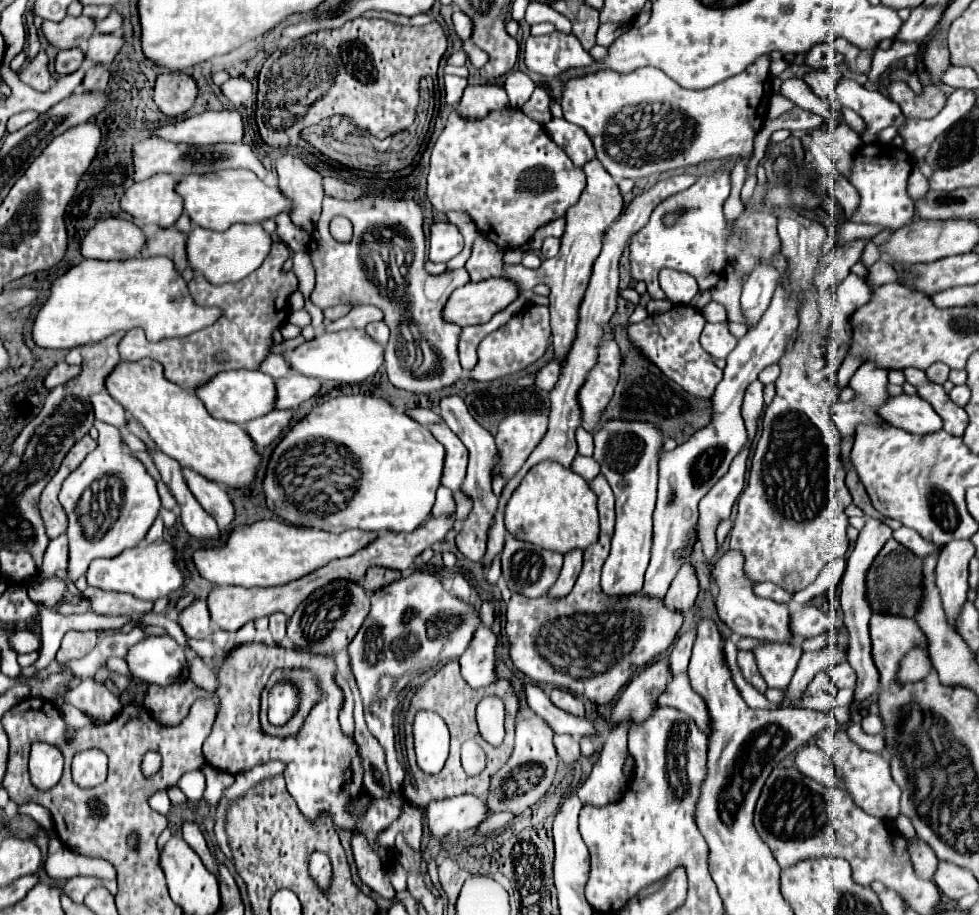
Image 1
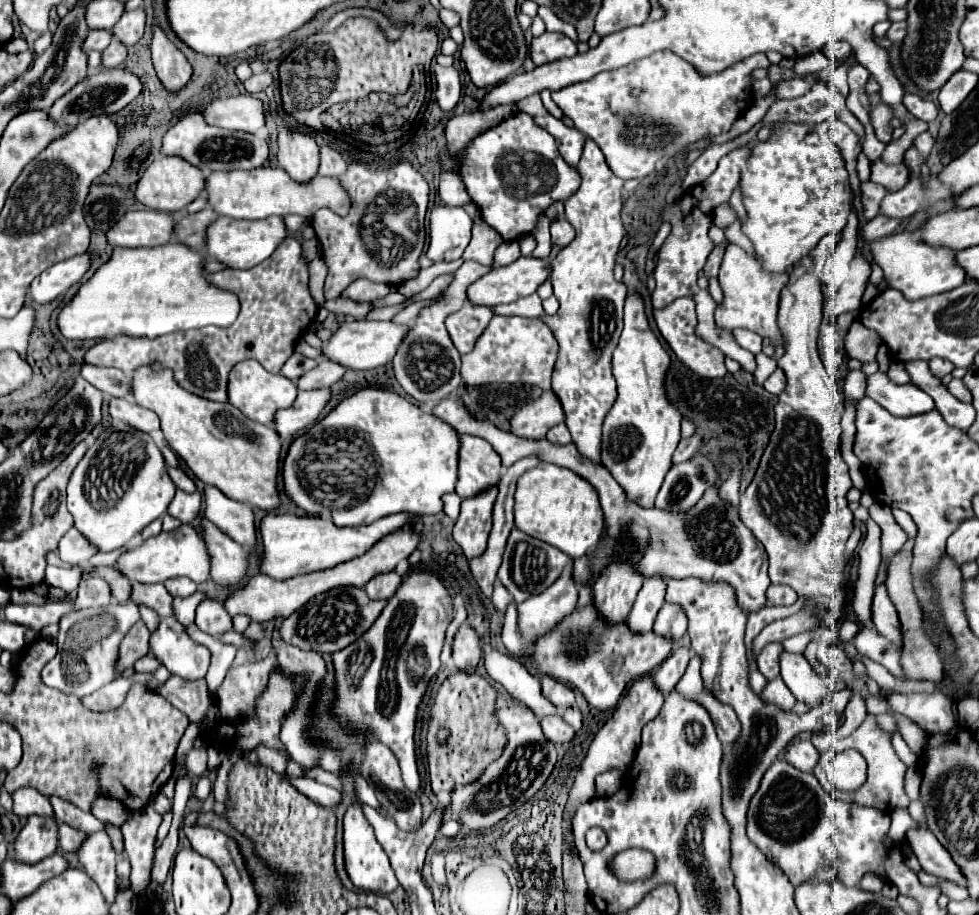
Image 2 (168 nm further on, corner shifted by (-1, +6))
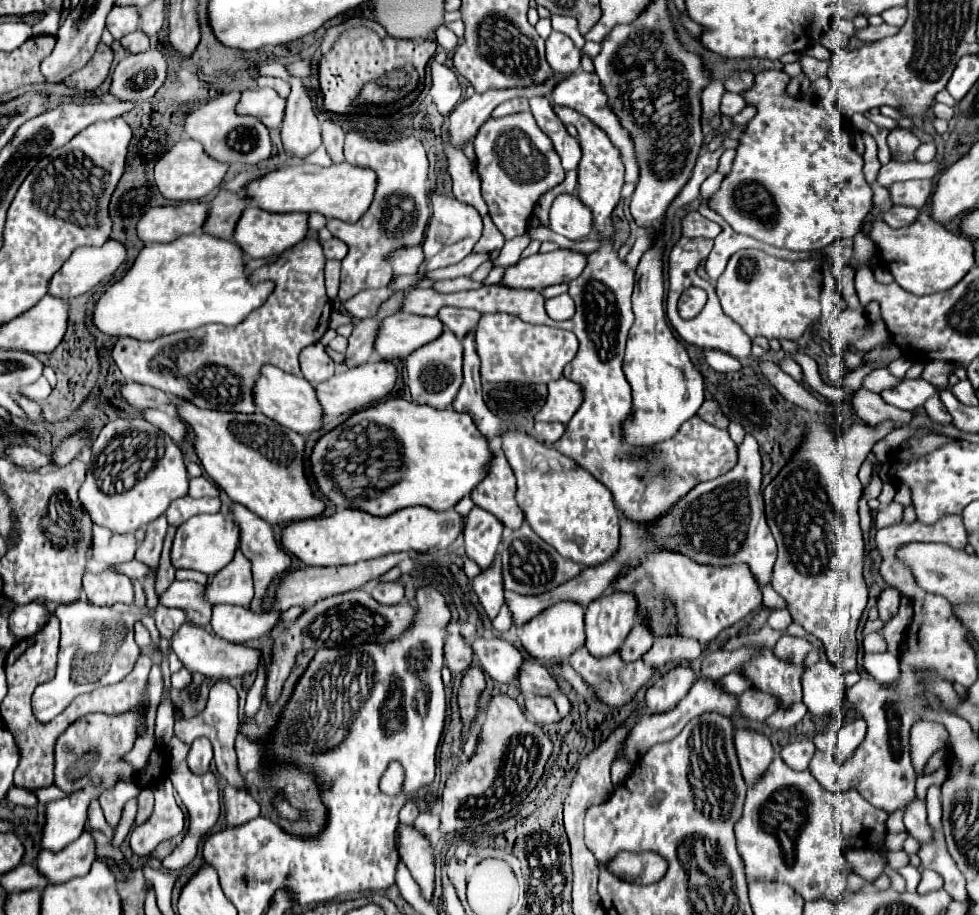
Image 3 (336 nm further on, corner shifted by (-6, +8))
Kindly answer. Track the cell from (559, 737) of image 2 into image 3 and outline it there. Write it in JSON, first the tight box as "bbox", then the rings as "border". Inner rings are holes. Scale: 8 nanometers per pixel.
{"bbox":[525,696,561,724],"border":[[[545,696],[527,698],[527,700],[525,700],[525,710],[527,710],[527,714],[529,714],[537,724],[551,724],[551,722],[561,720],[561,716],[559,716],[553,700],[551,700],[551,698],[545,698]]]}

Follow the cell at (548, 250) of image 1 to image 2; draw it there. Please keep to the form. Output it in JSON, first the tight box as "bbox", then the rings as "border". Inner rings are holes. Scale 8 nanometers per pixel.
{"bbox":[550,216,574,246],"border":[[[556,216],[550,224],[550,234],[552,234],[552,242],[556,246],[566,246],[574,238],[574,228],[570,226],[570,222],[566,222],[564,216]]]}

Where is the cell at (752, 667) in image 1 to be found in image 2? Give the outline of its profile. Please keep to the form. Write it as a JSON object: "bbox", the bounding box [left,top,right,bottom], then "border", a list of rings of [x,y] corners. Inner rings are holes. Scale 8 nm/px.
{"bbox":[756,642,782,680],"border":[[[772,642],[758,652],[758,656],[756,656],[758,670],[764,674],[766,680],[774,680],[780,674],[780,666],[778,666],[780,652],[782,652],[782,646],[778,642]]]}

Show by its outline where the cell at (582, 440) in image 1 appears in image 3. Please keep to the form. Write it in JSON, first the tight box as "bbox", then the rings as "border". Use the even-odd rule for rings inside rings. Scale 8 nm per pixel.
{"bbox":[545,294,575,320],"border":[[[561,294],[557,298],[545,300],[545,310],[553,320],[569,320],[575,314],[575,304],[569,294]]]}

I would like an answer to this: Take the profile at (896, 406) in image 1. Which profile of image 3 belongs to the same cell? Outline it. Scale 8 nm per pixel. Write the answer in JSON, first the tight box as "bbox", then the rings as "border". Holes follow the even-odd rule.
{"bbox":[881,378,935,412],"border":[[[903,378],[897,386],[883,390],[881,398],[891,406],[913,412],[915,408],[923,406],[925,400],[931,398],[933,394],[935,394],[935,388],[927,380],[923,380],[923,378],[917,378],[917,380]]]}

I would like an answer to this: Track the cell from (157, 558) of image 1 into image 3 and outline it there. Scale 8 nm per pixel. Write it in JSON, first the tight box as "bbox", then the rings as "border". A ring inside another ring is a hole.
{"bbox":[171,514,239,576],"border":[[[197,514],[177,528],[171,548],[171,562],[175,568],[191,568],[211,576],[233,560],[237,548],[239,548],[239,526],[233,522],[231,516]]]}

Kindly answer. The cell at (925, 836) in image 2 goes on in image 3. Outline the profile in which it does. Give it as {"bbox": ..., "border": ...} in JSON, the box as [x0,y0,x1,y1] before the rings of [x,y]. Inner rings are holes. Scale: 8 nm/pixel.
{"bbox":[903,800,931,842],"border":[[[911,800],[905,804],[903,808],[905,816],[903,816],[903,822],[905,822],[905,828],[907,828],[907,834],[915,836],[919,842],[923,840],[931,840],[931,826],[927,824],[927,808],[925,808],[925,800]]]}

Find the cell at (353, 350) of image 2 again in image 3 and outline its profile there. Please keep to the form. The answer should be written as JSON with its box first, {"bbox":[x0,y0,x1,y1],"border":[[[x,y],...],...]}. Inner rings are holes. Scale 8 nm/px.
{"bbox":[375,312,445,358],"border":[[[401,312],[383,320],[383,328],[375,340],[375,350],[381,358],[405,358],[417,348],[437,340],[445,326],[437,316],[417,316]]]}

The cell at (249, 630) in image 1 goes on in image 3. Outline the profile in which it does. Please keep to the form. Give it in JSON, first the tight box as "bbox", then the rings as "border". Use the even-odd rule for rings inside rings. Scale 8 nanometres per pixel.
{"bbox":[175,682,249,794],"border":[[[215,682],[209,690],[209,700],[207,706],[201,710],[199,716],[189,718],[189,720],[177,720],[175,722],[175,734],[185,742],[191,744],[195,738],[205,736],[211,740],[213,750],[215,750],[215,762],[217,762],[217,772],[219,776],[223,776],[227,780],[227,784],[231,784],[237,790],[245,790],[249,794],[249,786],[247,782],[241,778],[239,770],[237,770],[237,756],[235,756],[235,736],[239,732],[239,716],[237,716],[237,708],[239,708],[239,696],[237,690],[229,684],[229,682]]]}

